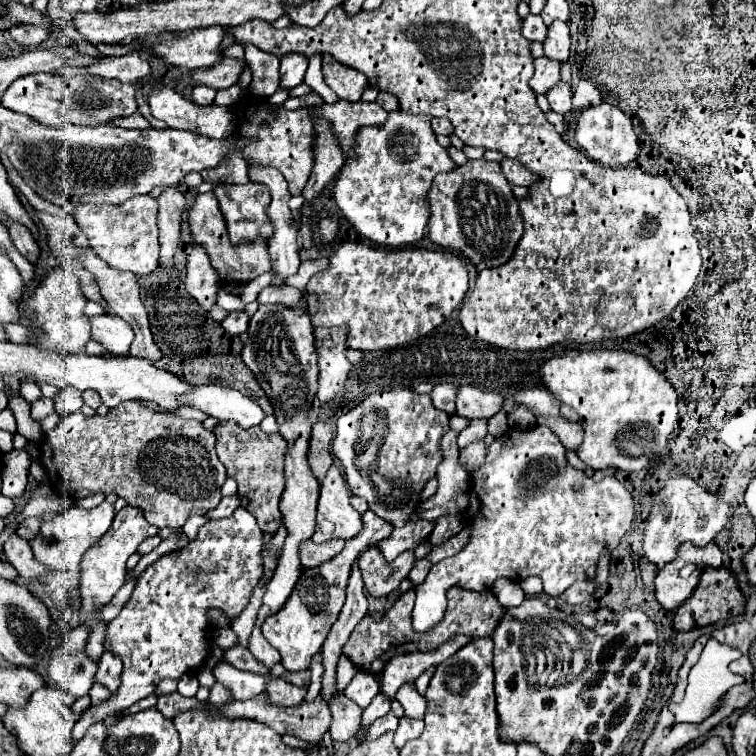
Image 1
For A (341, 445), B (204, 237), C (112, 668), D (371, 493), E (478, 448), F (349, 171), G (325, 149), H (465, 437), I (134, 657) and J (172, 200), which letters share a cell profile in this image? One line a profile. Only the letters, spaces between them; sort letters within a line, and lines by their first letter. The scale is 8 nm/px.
A D
B
C
E
F
G
H
I
J

